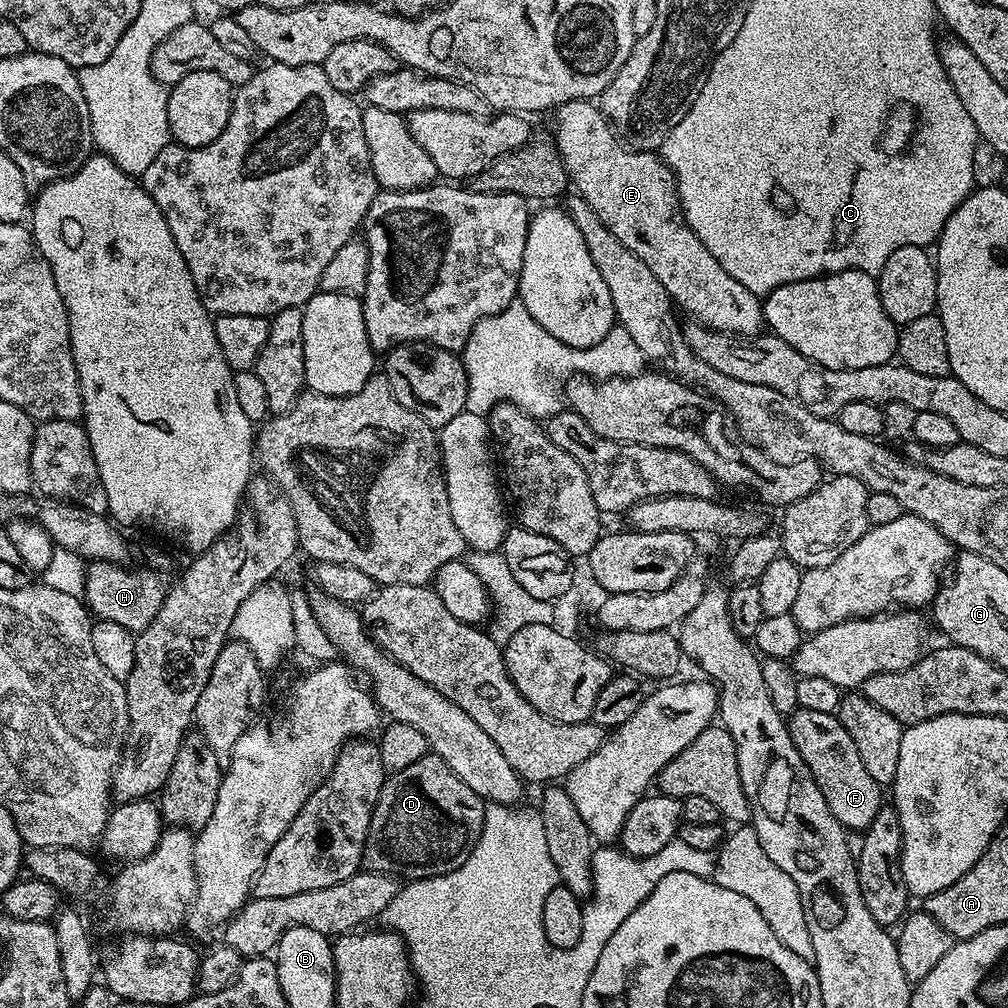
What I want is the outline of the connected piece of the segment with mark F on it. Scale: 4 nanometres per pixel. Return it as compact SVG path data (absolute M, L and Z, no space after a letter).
M800 706L787 717L786 723L798 754L802 754L814 782L822 790L822 798L826 798L826 806L830 806L830 814L834 814L846 830L869 828L882 803L882 785L870 778L854 746L854 738L846 734L839 715L832 713L831 716L820 708Z

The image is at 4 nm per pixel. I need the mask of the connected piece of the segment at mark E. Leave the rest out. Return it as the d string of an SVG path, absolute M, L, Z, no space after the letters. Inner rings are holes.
M571 100L555 109L556 116L556 136L554 143L562 162L568 171L568 178L571 187L585 200L602 218L602 226L626 246L626 250L631 250L650 266L654 278L662 282L666 294L670 297L685 317L691 318L695 323L704 324L708 328L713 328L715 332L731 332L741 338L755 336L765 327L764 305L761 297L755 296L742 282L735 278L730 278L726 270L702 246L702 242L692 227L686 223L680 210L680 202L674 187L674 181L668 165L656 152L638 152L634 148L625 146L612 131L612 125L604 113L592 100Z

